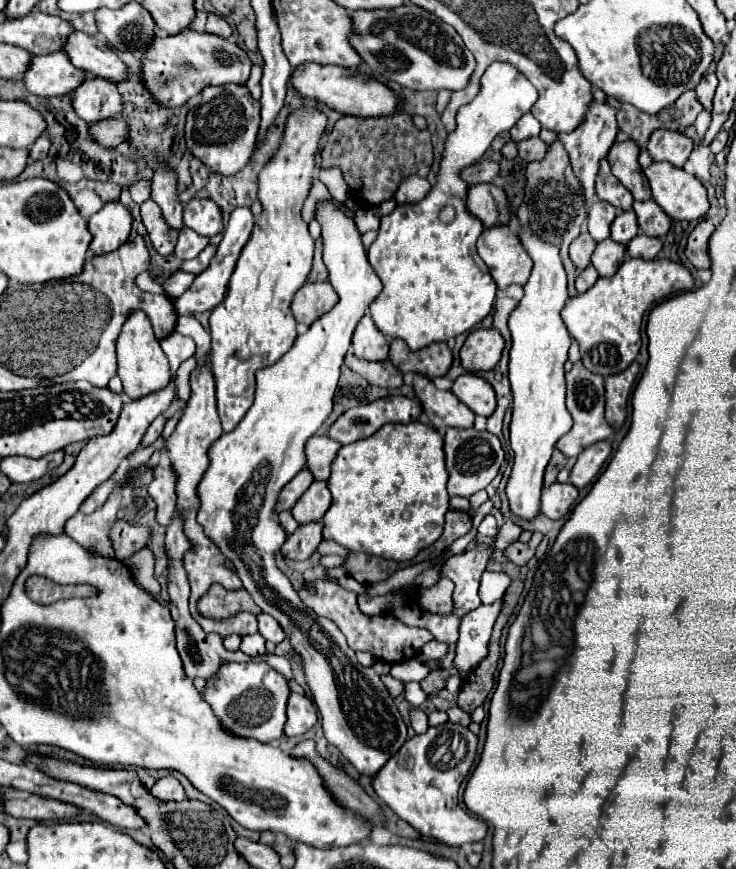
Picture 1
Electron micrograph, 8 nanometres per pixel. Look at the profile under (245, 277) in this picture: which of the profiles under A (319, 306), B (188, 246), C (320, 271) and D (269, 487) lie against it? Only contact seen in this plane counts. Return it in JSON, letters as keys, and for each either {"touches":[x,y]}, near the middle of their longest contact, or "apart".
{"A":{"touches":[291,302]},"B":"apart","C":{"touches":[312,260]},"D":{"touches":[255,384]}}

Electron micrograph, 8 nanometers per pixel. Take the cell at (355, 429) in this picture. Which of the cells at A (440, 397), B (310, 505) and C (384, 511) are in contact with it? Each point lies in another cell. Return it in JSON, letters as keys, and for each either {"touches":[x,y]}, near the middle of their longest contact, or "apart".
{"A":{"touches":[420,403]},"B":"apart","C":{"touches":[378,429]}}

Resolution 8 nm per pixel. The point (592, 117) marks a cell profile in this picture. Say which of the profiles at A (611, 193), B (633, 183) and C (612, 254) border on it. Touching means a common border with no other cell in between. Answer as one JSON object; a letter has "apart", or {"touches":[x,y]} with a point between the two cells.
{"A":{"touches":[597,173]},"B":{"touches":[610,148]},"C":"apart"}

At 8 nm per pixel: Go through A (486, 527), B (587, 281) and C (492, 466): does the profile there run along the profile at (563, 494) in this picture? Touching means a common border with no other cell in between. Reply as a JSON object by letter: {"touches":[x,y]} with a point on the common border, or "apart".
{"A":"apart","B":"apart","C":"apart"}

